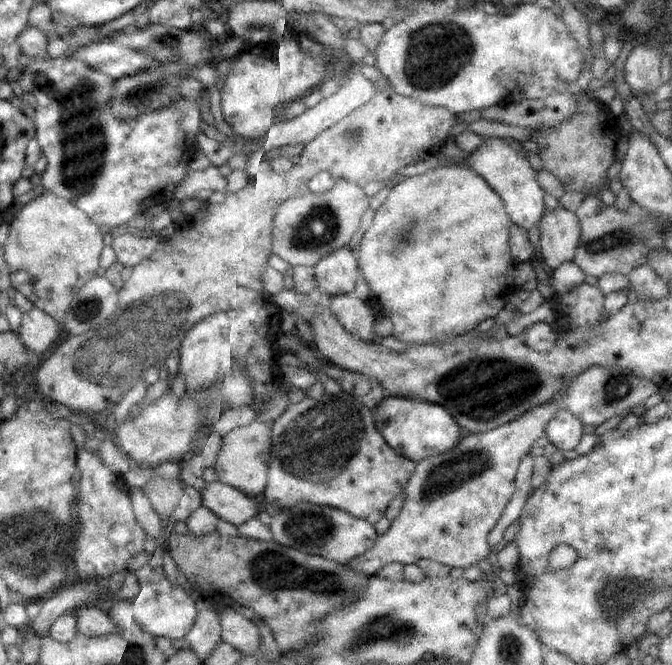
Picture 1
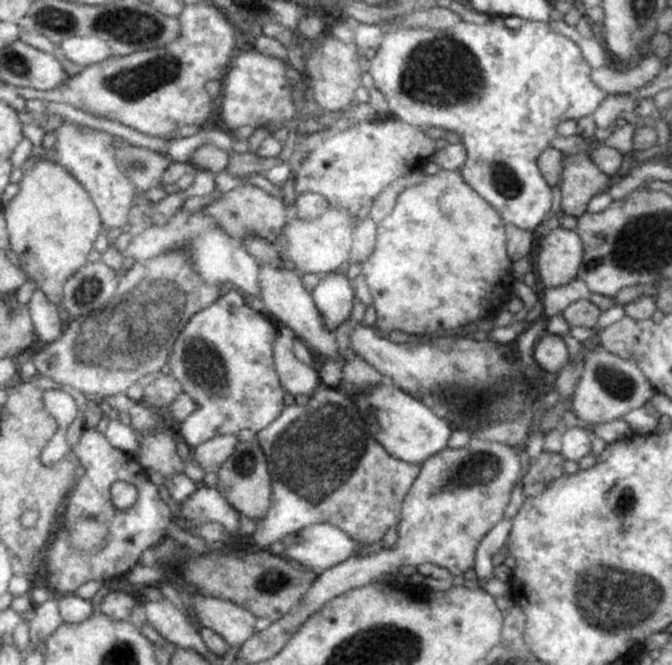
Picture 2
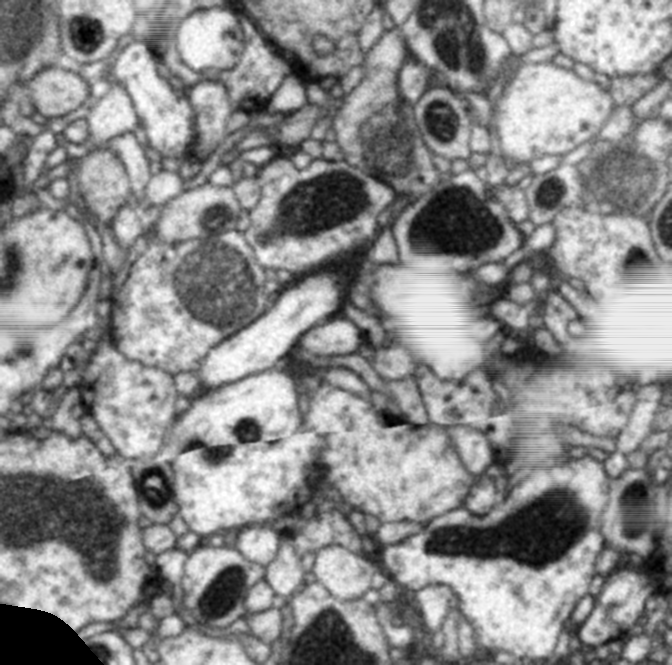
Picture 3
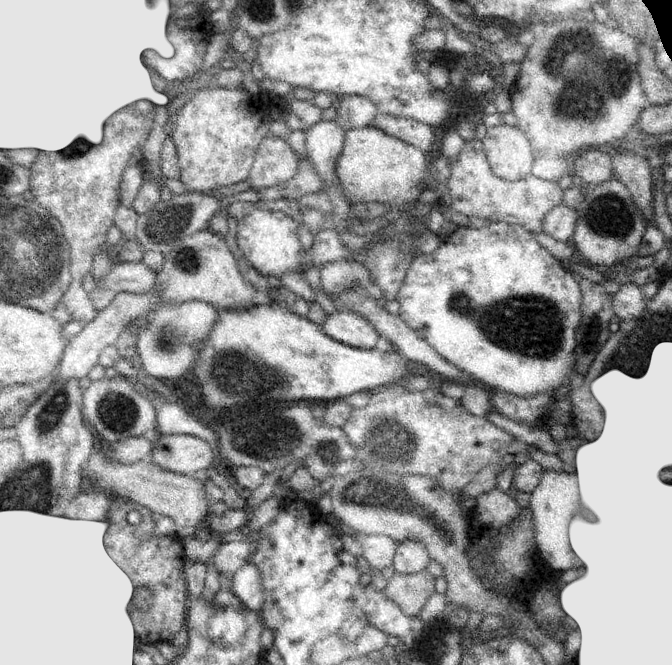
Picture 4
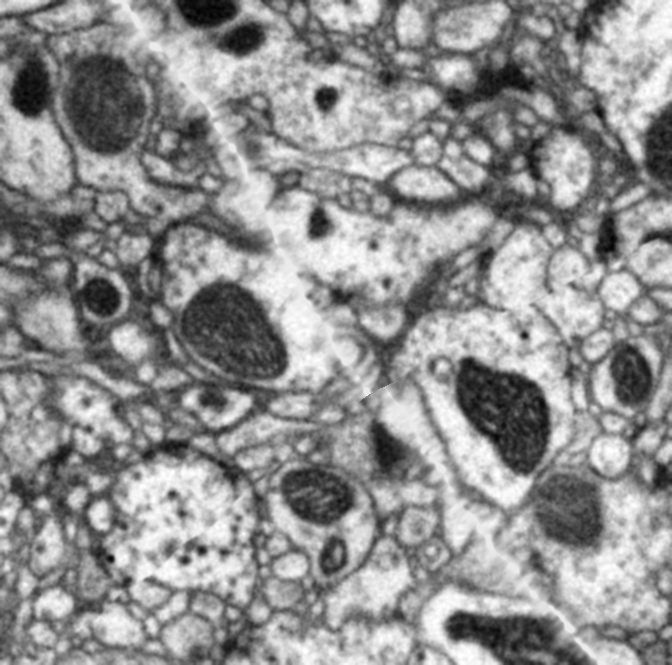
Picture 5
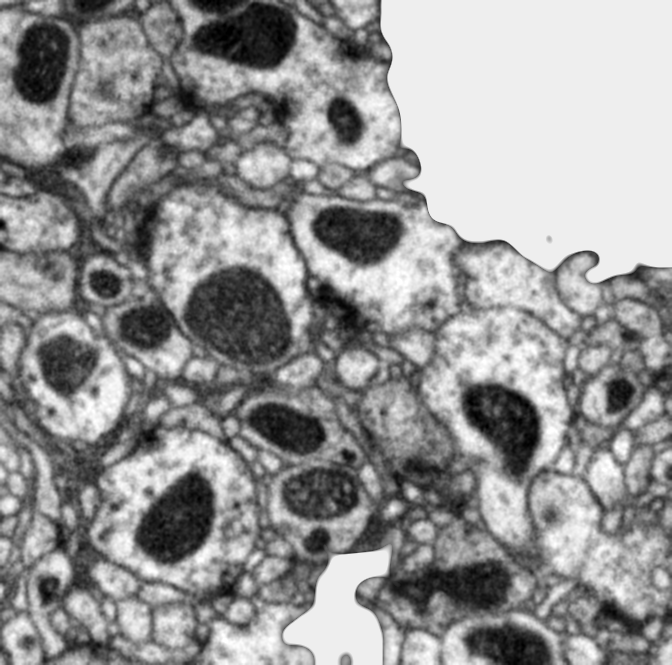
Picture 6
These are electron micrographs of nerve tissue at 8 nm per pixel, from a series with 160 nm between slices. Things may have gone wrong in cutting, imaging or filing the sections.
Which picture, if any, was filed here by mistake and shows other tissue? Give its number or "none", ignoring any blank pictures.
none

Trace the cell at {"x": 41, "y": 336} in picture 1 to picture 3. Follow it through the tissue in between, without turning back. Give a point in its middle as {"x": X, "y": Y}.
{"x": 412, "y": 78}

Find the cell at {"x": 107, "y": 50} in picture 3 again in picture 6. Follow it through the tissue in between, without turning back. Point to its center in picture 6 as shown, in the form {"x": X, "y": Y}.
{"x": 80, "y": 604}

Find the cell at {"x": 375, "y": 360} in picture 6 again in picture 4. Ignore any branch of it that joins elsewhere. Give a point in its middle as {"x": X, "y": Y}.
{"x": 345, "y": 326}

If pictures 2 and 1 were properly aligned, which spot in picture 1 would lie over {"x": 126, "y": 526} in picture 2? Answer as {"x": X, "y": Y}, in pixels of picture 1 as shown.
{"x": 123, "y": 538}

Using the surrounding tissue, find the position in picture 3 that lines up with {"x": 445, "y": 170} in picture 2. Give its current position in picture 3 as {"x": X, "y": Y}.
{"x": 469, "y": 484}

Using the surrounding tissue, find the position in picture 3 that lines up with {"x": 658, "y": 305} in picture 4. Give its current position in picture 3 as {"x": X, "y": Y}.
{"x": 123, "y": 563}

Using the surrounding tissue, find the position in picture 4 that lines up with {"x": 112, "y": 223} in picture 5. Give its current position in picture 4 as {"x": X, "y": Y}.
{"x": 87, "y": 343}

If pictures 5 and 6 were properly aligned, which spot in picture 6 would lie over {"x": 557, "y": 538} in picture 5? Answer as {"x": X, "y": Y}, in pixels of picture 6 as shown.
{"x": 552, "y": 548}

